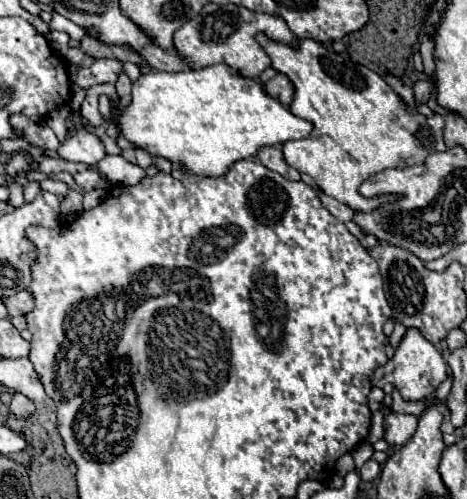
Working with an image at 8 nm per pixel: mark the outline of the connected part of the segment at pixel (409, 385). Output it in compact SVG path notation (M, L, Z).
M407 329L393 359L389 359L381 369L383 369L383 383L391 383L393 387L397 387L405 401L423 401L447 379L445 359L437 351L437 347L433 347L417 329Z

